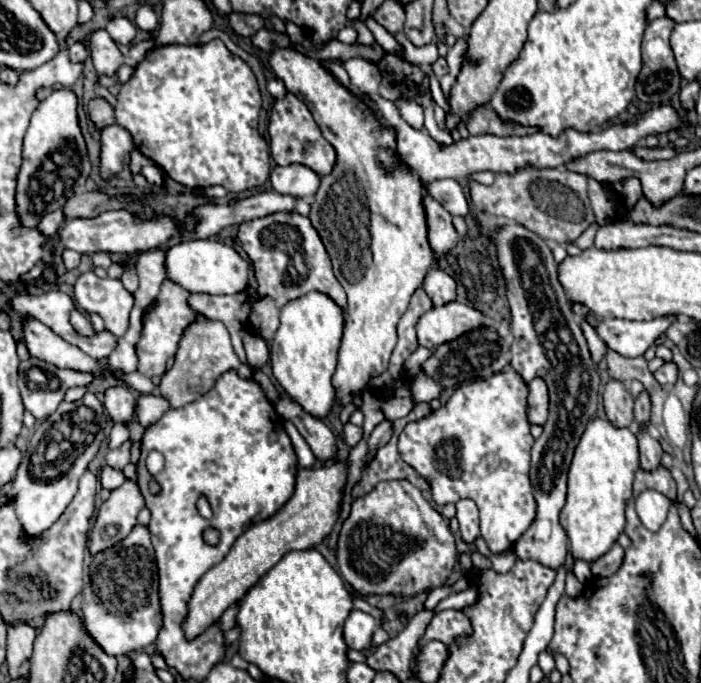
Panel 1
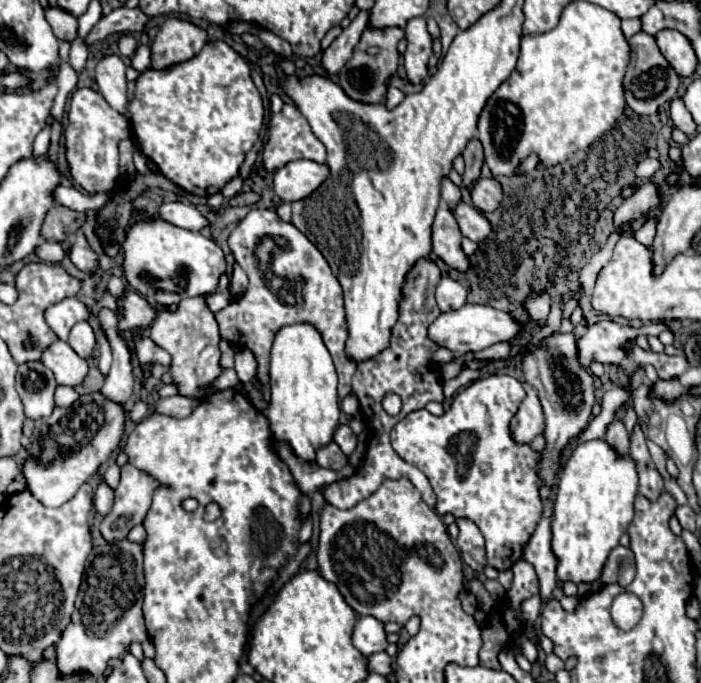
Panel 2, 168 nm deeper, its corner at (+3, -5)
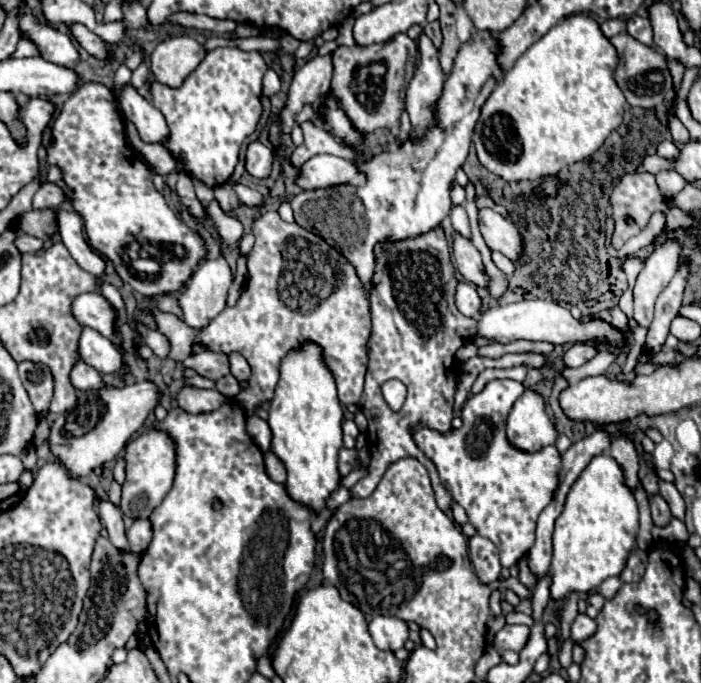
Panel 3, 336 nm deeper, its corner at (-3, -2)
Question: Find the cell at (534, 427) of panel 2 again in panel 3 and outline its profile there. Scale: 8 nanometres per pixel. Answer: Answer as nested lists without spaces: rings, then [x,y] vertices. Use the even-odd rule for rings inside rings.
[[[526,390],[514,404],[508,416],[506,434],[514,446],[526,452],[540,450],[542,446],[554,444],[558,432],[546,414],[544,398],[536,390]]]

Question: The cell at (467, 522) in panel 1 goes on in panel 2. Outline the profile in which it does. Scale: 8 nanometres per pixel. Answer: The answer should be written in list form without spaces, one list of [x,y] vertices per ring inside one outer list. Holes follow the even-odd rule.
[[[456,519],[456,523],[460,527],[460,535],[458,535],[456,547],[462,553],[462,561],[466,565],[470,565],[474,571],[484,571],[488,561],[486,561],[484,537],[482,537],[480,529],[468,519]]]

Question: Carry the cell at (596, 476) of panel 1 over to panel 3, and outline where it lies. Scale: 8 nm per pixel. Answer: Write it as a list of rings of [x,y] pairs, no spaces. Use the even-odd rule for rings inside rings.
[[[596,454],[572,484],[564,510],[556,520],[554,558],[548,574],[552,576],[552,598],[564,598],[570,592],[588,592],[602,580],[618,576],[626,554],[636,546],[638,506],[624,472],[610,454]]]

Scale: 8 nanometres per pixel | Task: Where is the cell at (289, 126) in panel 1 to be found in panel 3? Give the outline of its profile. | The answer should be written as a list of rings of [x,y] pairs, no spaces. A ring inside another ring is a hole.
[[[258,142],[248,146],[248,154],[246,154],[246,172],[258,180],[264,180],[270,176],[272,170],[272,162],[276,158],[274,148],[270,146],[262,146]]]

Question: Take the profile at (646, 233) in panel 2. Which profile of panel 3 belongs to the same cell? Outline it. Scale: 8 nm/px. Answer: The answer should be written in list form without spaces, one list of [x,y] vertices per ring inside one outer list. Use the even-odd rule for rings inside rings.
[[[628,256],[628,258],[624,260],[624,272],[626,272],[626,276],[628,276],[630,288],[634,288],[636,278],[638,278],[638,274],[640,274],[642,268],[644,268],[644,262],[642,262],[642,258],[638,258],[638,256]]]

